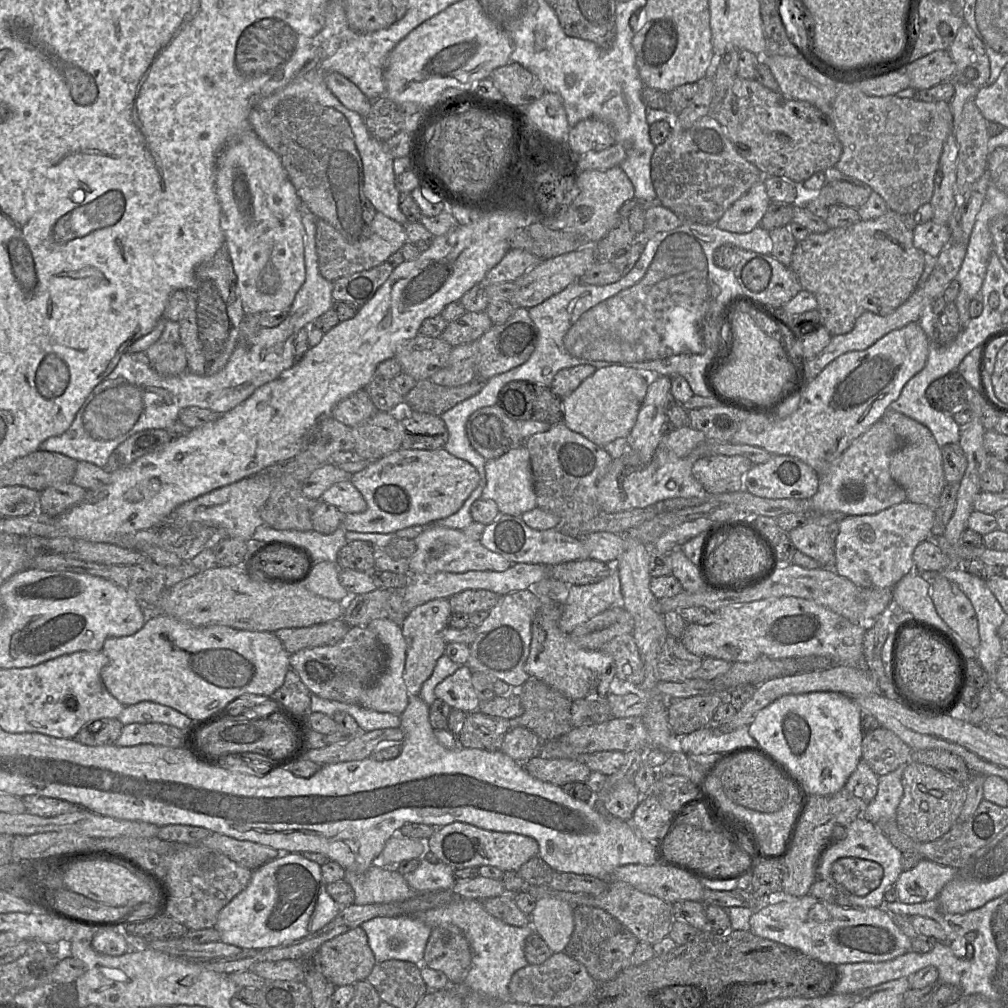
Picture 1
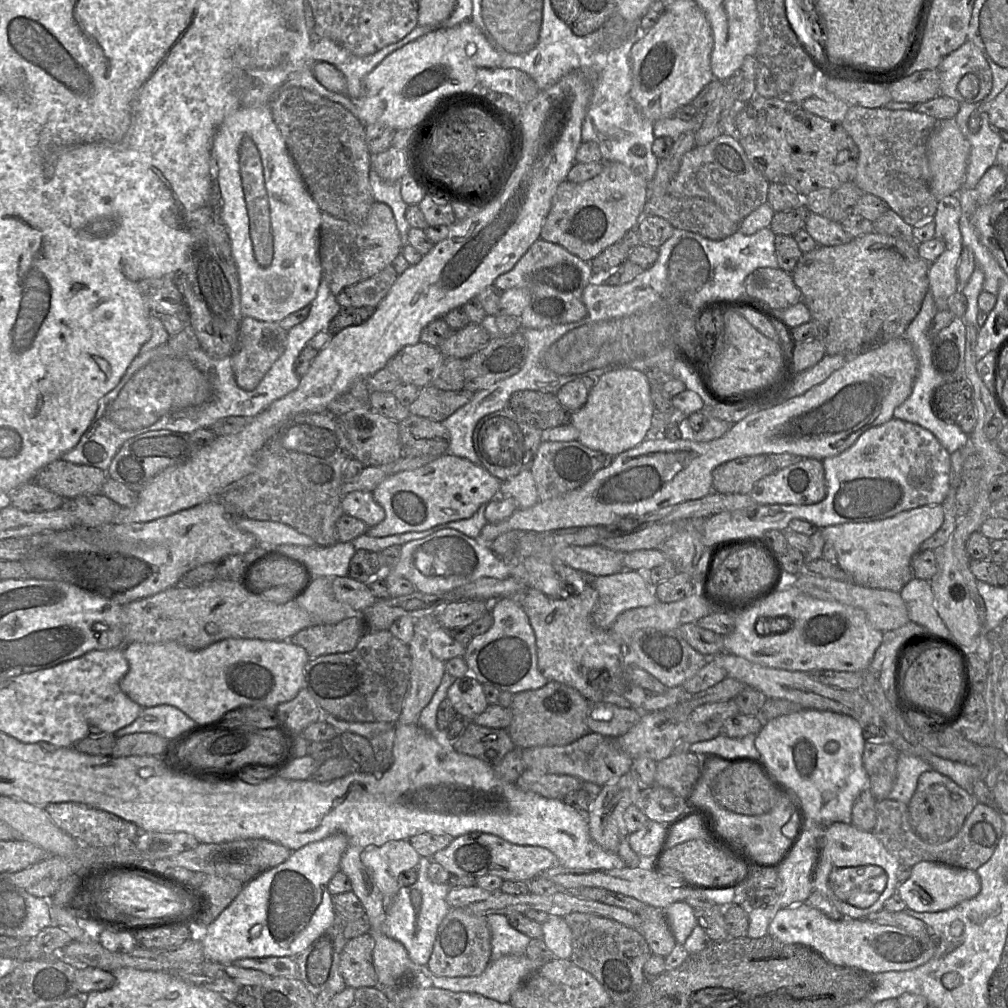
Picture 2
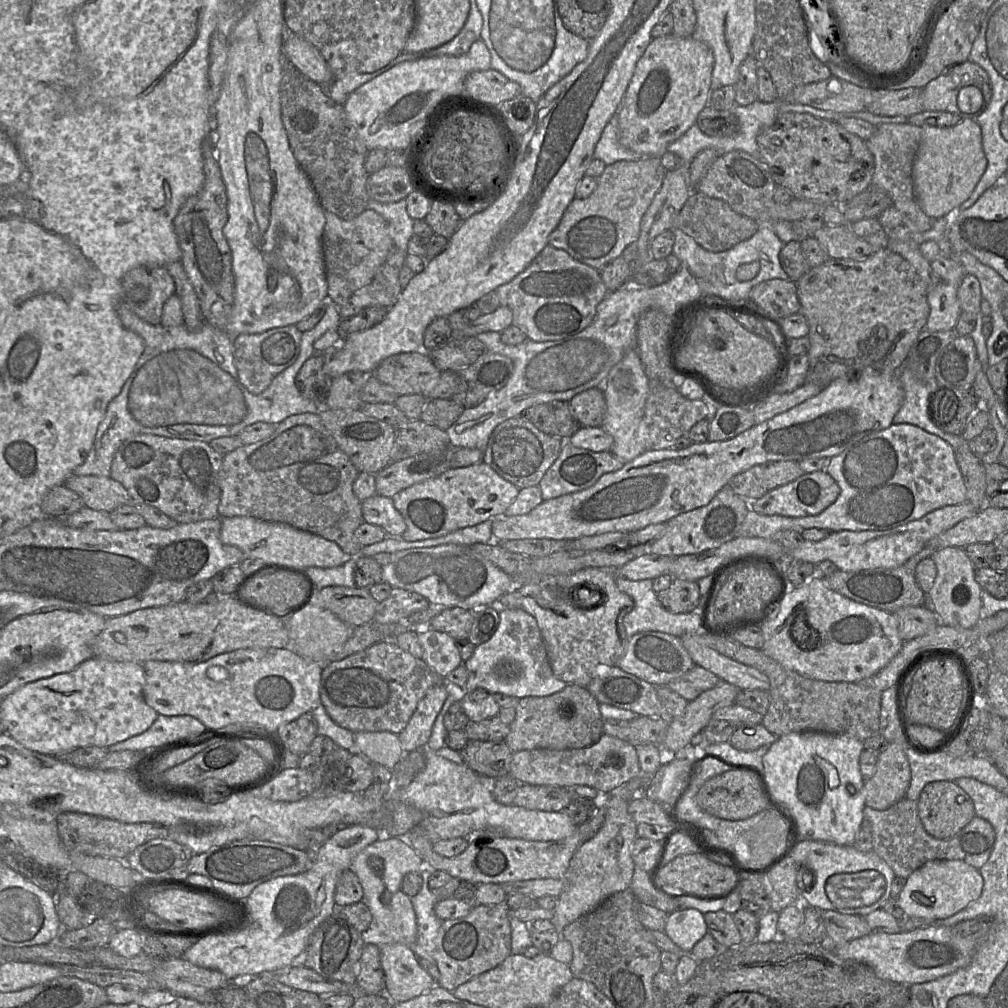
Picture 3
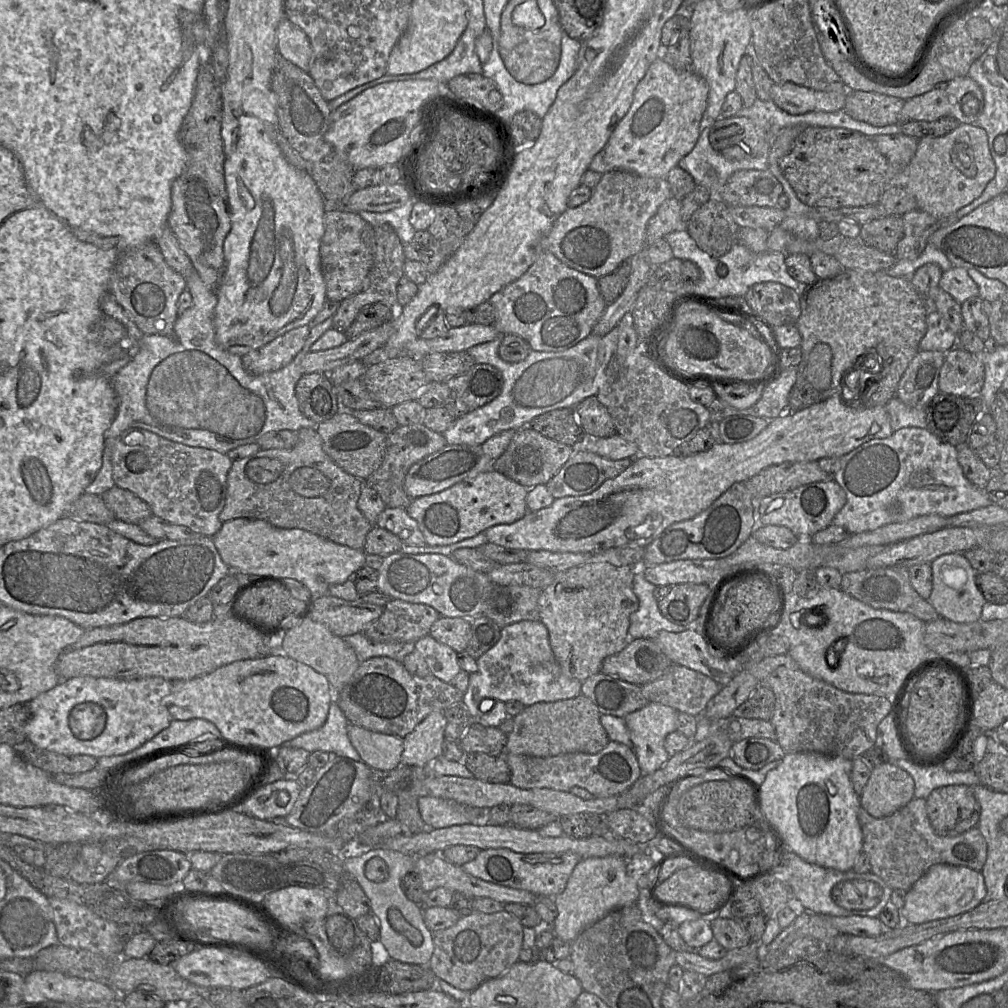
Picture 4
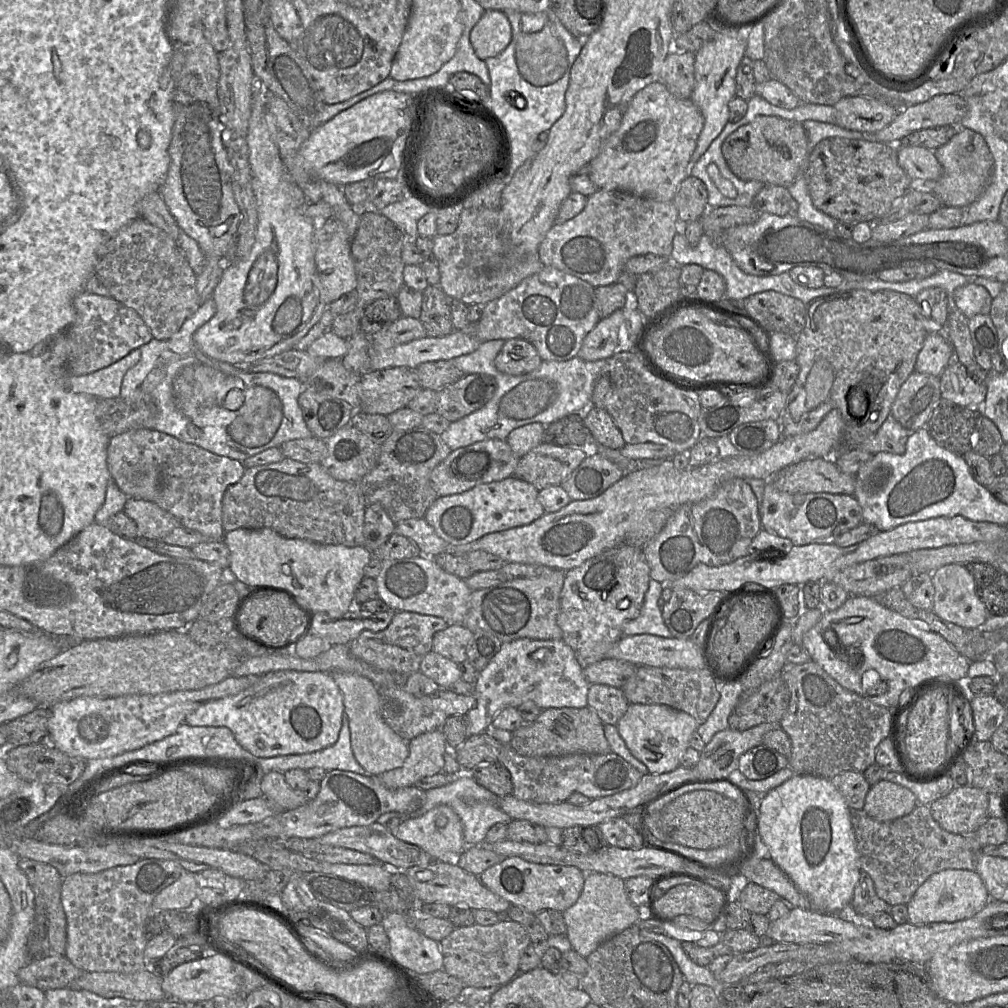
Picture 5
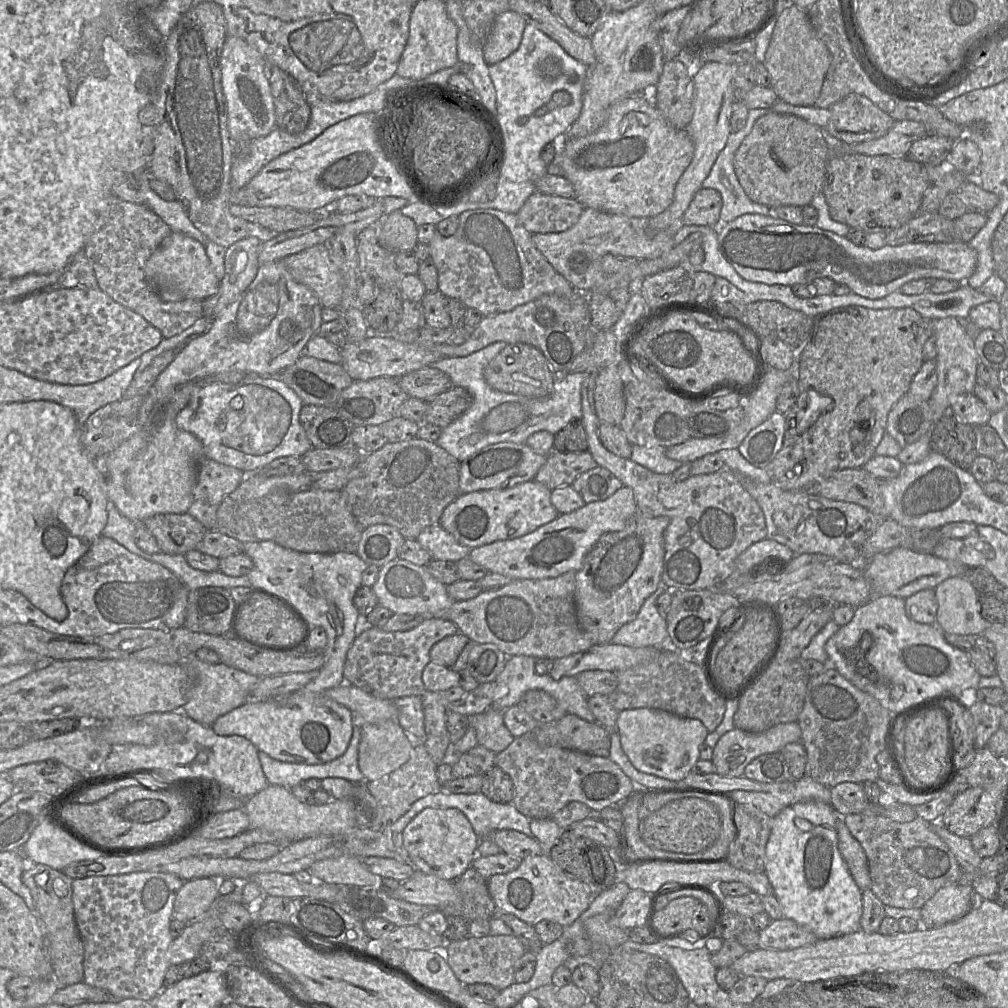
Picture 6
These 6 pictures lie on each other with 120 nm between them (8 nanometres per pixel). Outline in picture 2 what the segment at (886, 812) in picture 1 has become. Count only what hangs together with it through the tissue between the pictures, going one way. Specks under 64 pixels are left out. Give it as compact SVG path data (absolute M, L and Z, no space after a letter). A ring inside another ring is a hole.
M899 753L896 779L888 799L900 801L908 806L916 788L920 775L932 767L921 758Z

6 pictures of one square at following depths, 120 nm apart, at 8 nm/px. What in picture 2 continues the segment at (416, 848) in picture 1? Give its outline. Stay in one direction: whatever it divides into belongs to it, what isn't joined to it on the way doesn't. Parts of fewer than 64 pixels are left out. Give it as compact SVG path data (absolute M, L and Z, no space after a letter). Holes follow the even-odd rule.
M408 840L389 841L380 847L369 848L362 854L364 866L383 895L385 913L386 906L401 888L400 874L418 867L421 857Z

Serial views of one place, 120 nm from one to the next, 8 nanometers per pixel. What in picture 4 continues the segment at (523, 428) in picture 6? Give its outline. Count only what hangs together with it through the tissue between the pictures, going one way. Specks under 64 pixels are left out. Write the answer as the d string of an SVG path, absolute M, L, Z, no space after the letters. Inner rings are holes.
M618 325L604 336L590 334L576 345L563 351L535 351L522 361L509 363L499 357L502 336L475 345L468 350L475 364L490 364L502 374L500 394L489 403L459 418L444 432L447 444L482 445L505 430L518 430L545 412L575 407L590 396L596 396L603 384L606 368L614 356L618 342Z

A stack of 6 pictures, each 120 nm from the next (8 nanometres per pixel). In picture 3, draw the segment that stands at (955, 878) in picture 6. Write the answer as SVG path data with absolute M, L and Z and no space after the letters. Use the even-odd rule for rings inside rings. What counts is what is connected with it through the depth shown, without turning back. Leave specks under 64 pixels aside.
M907 798L901 799L886 810L865 806L861 828L871 832L873 851L891 867L895 876L905 879L930 860L961 860L980 869L987 862L995 843L993 826L978 816L949 839L932 837L921 823L917 802Z

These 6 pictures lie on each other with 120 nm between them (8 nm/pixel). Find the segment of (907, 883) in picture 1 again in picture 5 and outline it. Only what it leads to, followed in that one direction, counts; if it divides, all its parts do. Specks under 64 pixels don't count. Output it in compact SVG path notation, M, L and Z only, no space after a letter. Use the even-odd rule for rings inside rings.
M946 869L932 874L906 904L908 923L925 925L937 922L957 922L973 917L981 911L990 896L976 871Z

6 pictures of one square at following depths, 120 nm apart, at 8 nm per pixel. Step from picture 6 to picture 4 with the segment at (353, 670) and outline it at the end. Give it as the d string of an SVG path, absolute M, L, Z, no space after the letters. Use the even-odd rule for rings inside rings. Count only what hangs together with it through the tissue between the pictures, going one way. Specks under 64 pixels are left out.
M391 599L385 606L382 615L364 630L364 635L374 643L415 643L430 634L432 625L441 615L426 604L409 603Z

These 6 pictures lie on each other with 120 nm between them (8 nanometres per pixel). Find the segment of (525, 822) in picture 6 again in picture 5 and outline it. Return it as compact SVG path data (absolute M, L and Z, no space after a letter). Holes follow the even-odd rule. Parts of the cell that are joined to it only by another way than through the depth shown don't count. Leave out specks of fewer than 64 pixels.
M462 767L458 770L456 778L445 786L426 790L426 800L422 807L408 813L401 814L399 812L388 812L382 814L377 823L386 826L386 823L391 818L399 818L402 821L411 818L417 818L437 805L447 805L451 807L460 817L463 825L463 835L466 847L473 847L483 844L488 830L495 824L508 824L512 819L500 808L499 797L484 787L480 786L471 776L470 770L465 770Z

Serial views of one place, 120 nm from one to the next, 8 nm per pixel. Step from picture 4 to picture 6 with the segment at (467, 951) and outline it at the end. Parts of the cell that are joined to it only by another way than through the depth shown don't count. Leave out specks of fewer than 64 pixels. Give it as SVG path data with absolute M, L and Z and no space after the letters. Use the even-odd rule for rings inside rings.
M513 934L487 935L482 938L466 938L446 943L447 963L457 979L465 984L489 984L503 990L514 983L514 970L517 961L525 952L525 947Z

